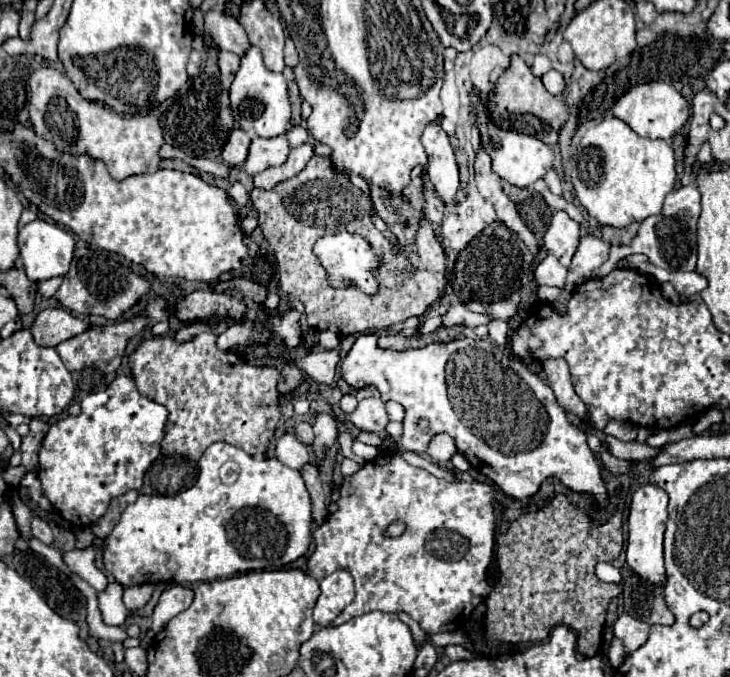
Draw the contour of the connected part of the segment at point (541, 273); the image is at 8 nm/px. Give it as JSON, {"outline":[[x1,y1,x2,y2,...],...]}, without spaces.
{"outline":[[547,255,547,259,543,259,537,269,535,269,535,279,539,285,549,285,549,287,557,287,563,289,565,281,567,281,567,269,557,261,555,255]]}

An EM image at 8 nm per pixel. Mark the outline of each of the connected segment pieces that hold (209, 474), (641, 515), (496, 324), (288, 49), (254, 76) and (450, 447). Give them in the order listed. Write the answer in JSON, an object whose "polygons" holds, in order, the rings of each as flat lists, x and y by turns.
{"polygons":[[[215,443,199,459,199,481,195,481,195,485,191,489,187,489,187,491,183,491,183,493,179,493,175,497,147,497,147,495,139,495,139,499,125,509,125,513,121,515,119,523,115,525,115,529,105,539,103,563,105,563,105,569,111,571,113,577,117,579,117,583,121,583,123,587,143,585,143,583,159,583,159,581,177,583,177,585,203,583,203,581,231,577,235,573,245,573,245,571,281,569,281,567,297,561,301,555,305,555,309,551,309,543,311,543,311,521,313,521,311,519,311,501,309,501,309,493,307,493,307,487,305,487,299,471,285,467,275,457,271,457,271,459,269,457,265,457,265,459,263,457,251,457,243,449,237,449,233,445]],[[641,485,631,499,629,507,629,519,627,519,627,563,629,567,641,575,643,579,651,581,653,585,661,585,665,581,665,565,663,565,663,533,667,523,667,493,657,485]],[[493,319,489,321,489,337,491,341,495,341,497,345,507,345,509,343,509,325,503,319]],[[291,39,285,41,285,65,291,67,291,69,299,65,299,55,297,55,297,49,295,49]],[[249,45,245,55,241,57,241,67,229,87,231,109,235,117,235,125,249,135,257,137,277,137,289,131,291,127,291,103,287,93,287,79,283,73,273,73,263,65,261,49]],[[439,433,431,439,429,447,427,447,427,455,435,461,435,463,447,463,453,455,457,453,457,445,455,439,447,433]]]}

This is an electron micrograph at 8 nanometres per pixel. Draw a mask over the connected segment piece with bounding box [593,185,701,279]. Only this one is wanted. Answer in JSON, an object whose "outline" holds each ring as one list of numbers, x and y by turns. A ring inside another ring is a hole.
{"outline":[[697,185,679,187,679,189,673,189,671,193,667,193,661,213,651,215,641,223,639,233,631,245,613,247,609,261,603,263,597,271,593,271,593,277,601,279,601,277,609,275,617,267,617,261,621,261,623,257,627,257,631,253,645,253,653,265,659,265,667,271,693,271,695,263,697,263,695,235,697,235,697,219,701,213,699,201,701,201,701,193,699,193]]}

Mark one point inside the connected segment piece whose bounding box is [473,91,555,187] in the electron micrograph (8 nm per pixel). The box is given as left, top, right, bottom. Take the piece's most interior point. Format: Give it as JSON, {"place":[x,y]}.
{"place":[521,159]}

